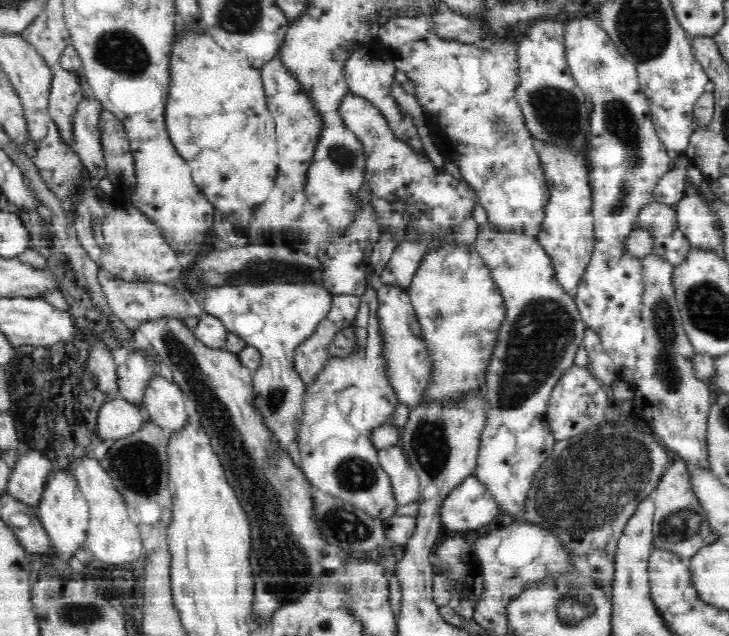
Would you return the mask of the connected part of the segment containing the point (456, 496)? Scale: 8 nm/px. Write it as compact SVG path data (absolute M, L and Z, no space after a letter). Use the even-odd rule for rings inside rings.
M472 475L450 492L441 513L444 528L453 532L486 526L499 511L498 503L488 487Z

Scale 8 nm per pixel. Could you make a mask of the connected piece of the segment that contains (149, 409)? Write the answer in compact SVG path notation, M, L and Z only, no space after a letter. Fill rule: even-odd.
M152 374L144 392L143 407L147 419L172 432L186 424L188 412L179 384L167 374Z

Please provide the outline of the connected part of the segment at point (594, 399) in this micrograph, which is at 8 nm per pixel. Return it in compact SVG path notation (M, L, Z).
M575 365L566 371L554 387L545 415L545 424L548 426L549 436L554 439L554 444L598 426L604 420L610 402L609 390L598 383L588 367Z

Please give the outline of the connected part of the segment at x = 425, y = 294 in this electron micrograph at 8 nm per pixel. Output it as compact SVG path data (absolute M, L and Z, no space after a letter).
M434 244L424 252L417 274L406 290L435 364L434 382L427 388L426 401L454 399L480 384L484 386L486 366L506 312L490 272L477 258L464 276L443 272L444 246Z

